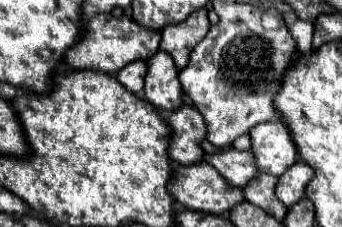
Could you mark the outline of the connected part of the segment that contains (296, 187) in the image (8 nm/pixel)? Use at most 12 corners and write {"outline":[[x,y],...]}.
{"outline":[[294,162],[274,188],[284,206],[304,196],[314,176],[308,164]]}

